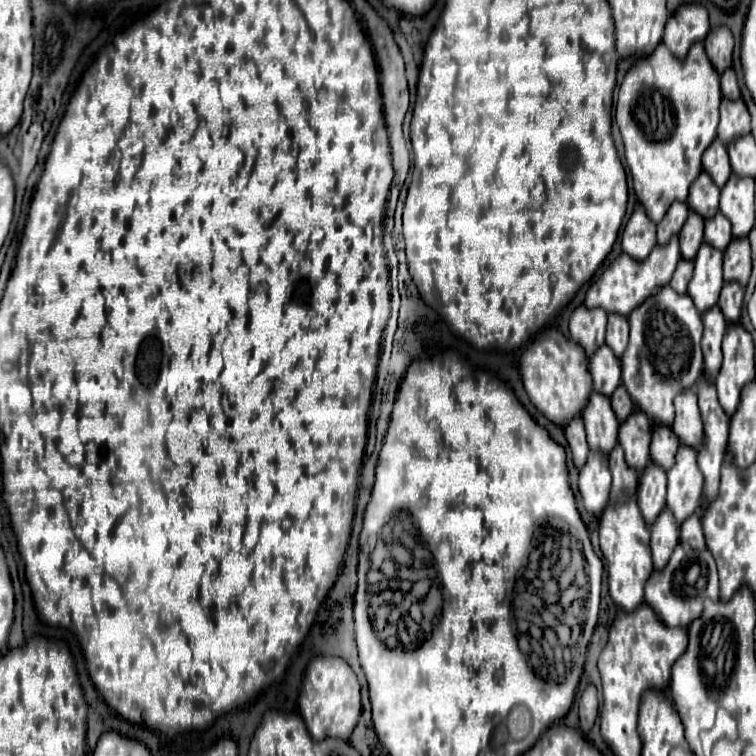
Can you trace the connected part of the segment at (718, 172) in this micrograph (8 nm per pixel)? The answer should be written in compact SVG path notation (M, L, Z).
M715 139L703 153L703 171L715 181L719 189L727 183L731 175L731 167L729 167L729 155L721 141Z

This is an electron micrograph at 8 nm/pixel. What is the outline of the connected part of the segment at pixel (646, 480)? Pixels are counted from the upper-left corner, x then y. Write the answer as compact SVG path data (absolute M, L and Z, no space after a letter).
M655 463L641 473L637 485L637 507L647 525L653 525L659 513L665 509L665 491L667 491L667 475Z

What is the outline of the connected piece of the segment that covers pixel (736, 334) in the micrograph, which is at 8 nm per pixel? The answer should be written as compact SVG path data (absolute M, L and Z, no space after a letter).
M733 325L723 339L723 365L717 375L717 397L729 417L735 415L741 403L743 387L753 379L753 339L741 325Z

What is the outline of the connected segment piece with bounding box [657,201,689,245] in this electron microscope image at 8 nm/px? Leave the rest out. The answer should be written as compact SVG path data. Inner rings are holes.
M673 203L665 215L665 219L657 225L657 245L667 245L673 235L677 235L689 215L689 207L685 203Z

